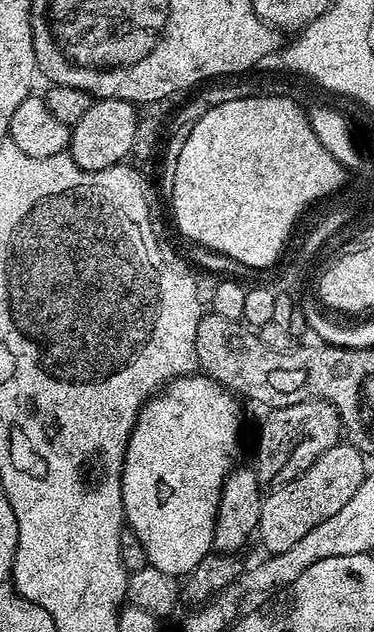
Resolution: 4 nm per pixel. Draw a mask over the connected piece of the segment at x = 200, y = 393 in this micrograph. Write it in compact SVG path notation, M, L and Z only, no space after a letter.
M188 375L177 377L167 382L162 389L143 402L139 408L139 414L135 420L133 431L127 440L127 450L125 451L125 463L123 464L123 478L121 479L121 495L123 496L123 516L126 528L137 531L137 539L141 539L141 544L145 546L147 564L157 571L165 571L165 575L173 575L180 579L186 578L188 573L205 559L207 554L213 549L213 527L215 526L215 516L219 506L219 496L223 490L223 484L231 470L236 468L239 457L239 428L243 425L243 409L240 398L231 390L219 385L212 377L206 375Z

